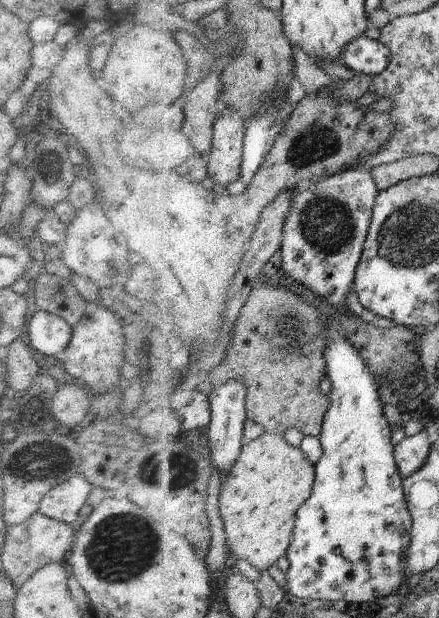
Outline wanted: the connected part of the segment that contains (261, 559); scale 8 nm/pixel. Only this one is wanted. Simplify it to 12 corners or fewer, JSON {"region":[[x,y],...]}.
{"region":[[282,433],[221,485],[227,544],[261,573],[294,543],[317,465]]}

